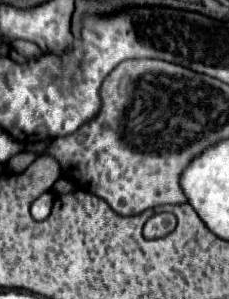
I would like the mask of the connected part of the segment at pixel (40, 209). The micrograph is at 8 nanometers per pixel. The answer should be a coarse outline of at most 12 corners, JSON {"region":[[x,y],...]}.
{"region":[[42,194],[32,204],[33,218],[48,216],[52,210],[54,194]]}

